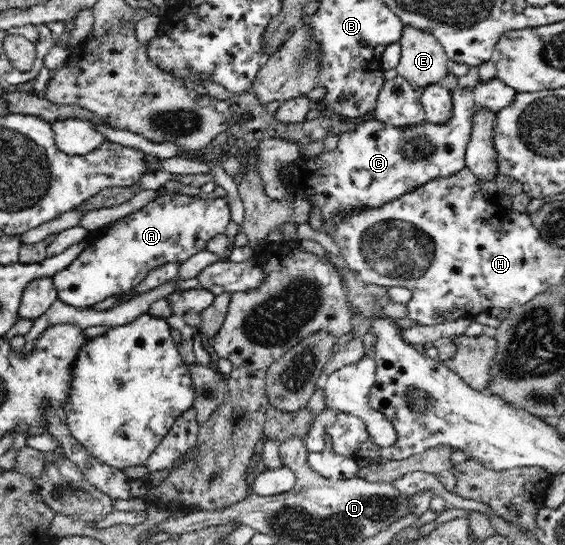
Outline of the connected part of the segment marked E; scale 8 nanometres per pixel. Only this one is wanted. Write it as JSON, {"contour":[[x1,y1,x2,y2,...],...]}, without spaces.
{"contour":[[404,24,399,41,401,57,397,73,411,82,413,88,422,90,449,74,446,52,429,31]]}

